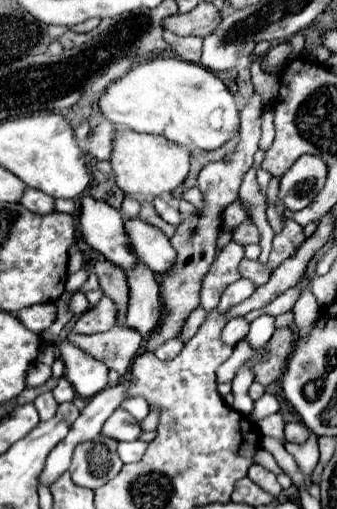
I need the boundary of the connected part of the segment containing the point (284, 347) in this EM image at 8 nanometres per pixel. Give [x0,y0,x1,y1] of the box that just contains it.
[217,328,295,386]

